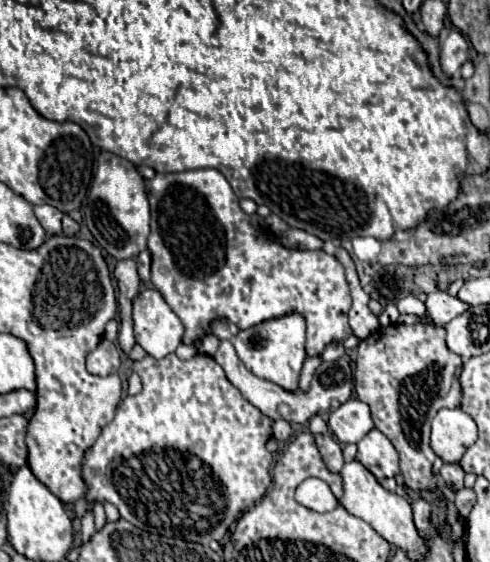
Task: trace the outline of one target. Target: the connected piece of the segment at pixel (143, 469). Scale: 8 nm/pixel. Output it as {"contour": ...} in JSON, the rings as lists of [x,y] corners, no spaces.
{"contour":[[[175,353],[161,361],[145,355],[133,363],[133,371],[141,377],[143,389],[137,395],[121,399],[113,421],[101,431],[91,451],[87,451],[81,469],[87,487],[85,497],[91,503],[113,503],[123,519],[163,537],[187,539],[201,545],[209,545],[211,539],[221,541],[239,513],[261,501],[271,483],[271,453],[265,449],[265,443],[273,437],[273,419],[253,407],[209,355],[197,353],[187,361]]]}

